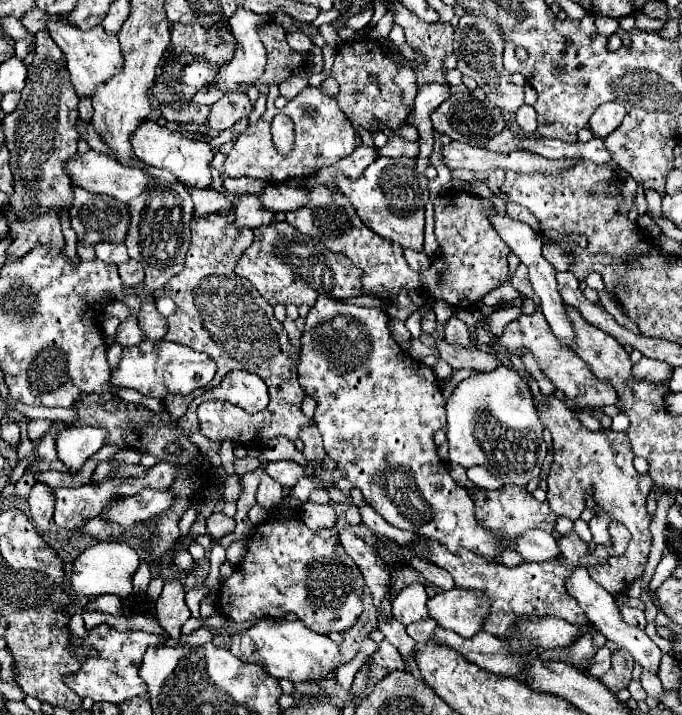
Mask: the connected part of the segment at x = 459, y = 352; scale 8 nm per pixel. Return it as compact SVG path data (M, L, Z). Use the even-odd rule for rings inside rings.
M444 338L436 340L436 348L440 350L440 358L446 360L454 370L458 368L474 368L476 372L492 370L500 366L500 360L480 348L464 348L458 344L448 344Z

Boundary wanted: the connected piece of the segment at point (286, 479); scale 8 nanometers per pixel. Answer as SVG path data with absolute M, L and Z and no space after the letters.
M282 460L282 462L268 462L264 468L266 468L266 474L270 478L278 480L282 486L294 486L296 480L302 478L302 474L304 474L302 466L298 466L296 462L286 462L286 460Z

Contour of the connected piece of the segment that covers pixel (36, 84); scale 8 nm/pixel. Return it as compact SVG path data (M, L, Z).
M46 30L36 34L34 60L28 66L26 86L18 108L6 114L2 128L6 134L6 148L10 152L10 170L14 174L14 196L10 198L10 212L20 220L34 220L44 210L70 210L72 186L64 172L64 162L78 150L78 94L70 84L66 60L62 50L54 44Z

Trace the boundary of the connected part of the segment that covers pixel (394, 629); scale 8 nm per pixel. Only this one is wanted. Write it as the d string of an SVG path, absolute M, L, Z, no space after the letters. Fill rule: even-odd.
M382 614L378 616L378 620L380 620L380 632L384 634L384 638L400 650L404 660L414 660L414 640L408 638L406 628L394 618L384 618Z

